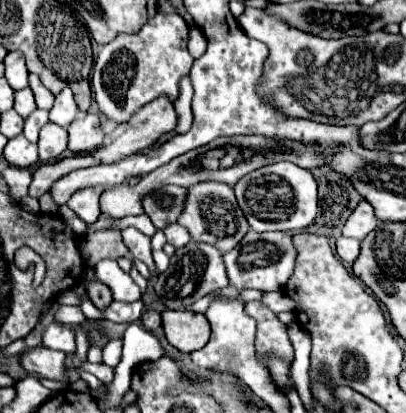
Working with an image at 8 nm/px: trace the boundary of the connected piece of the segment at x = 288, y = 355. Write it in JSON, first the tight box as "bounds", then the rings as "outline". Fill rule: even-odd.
{"bounds":[245,301,293,363],"outline":[[[249,301],[245,311],[257,321],[257,359],[263,363],[267,355],[277,355],[285,361],[293,361],[293,345],[287,327],[277,319],[277,315],[259,301]]]}

